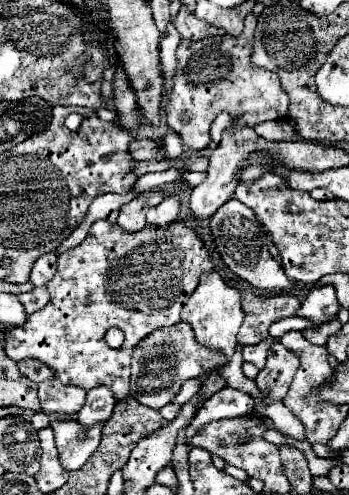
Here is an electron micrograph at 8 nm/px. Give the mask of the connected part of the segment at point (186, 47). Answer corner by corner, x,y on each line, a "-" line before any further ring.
245,17
245,29
239,37
205,37
199,41
183,39
177,47
177,71
173,75
173,89
169,93
165,115
171,129
175,129
183,143
191,149
203,149
211,143
209,127
217,113
227,111
231,117
241,117
245,125
255,127
263,121
285,119
289,111
289,97
279,85
275,73
251,65
251,43
257,17

